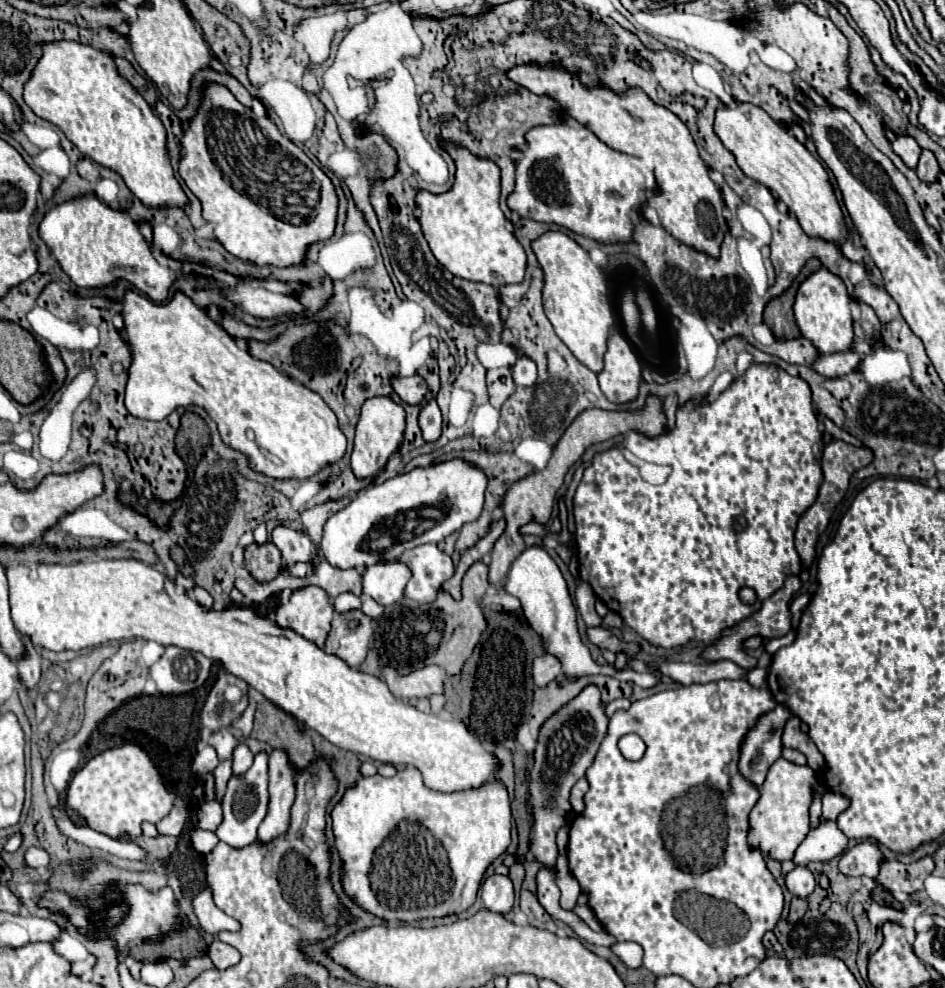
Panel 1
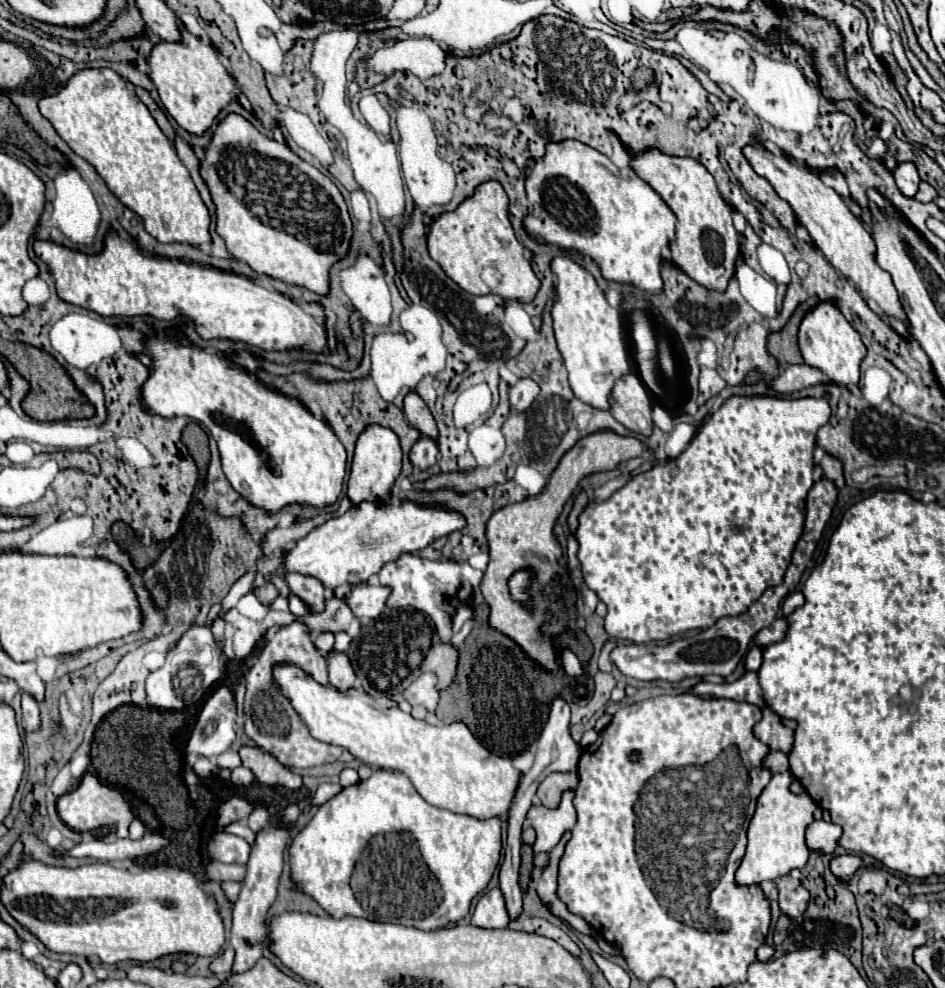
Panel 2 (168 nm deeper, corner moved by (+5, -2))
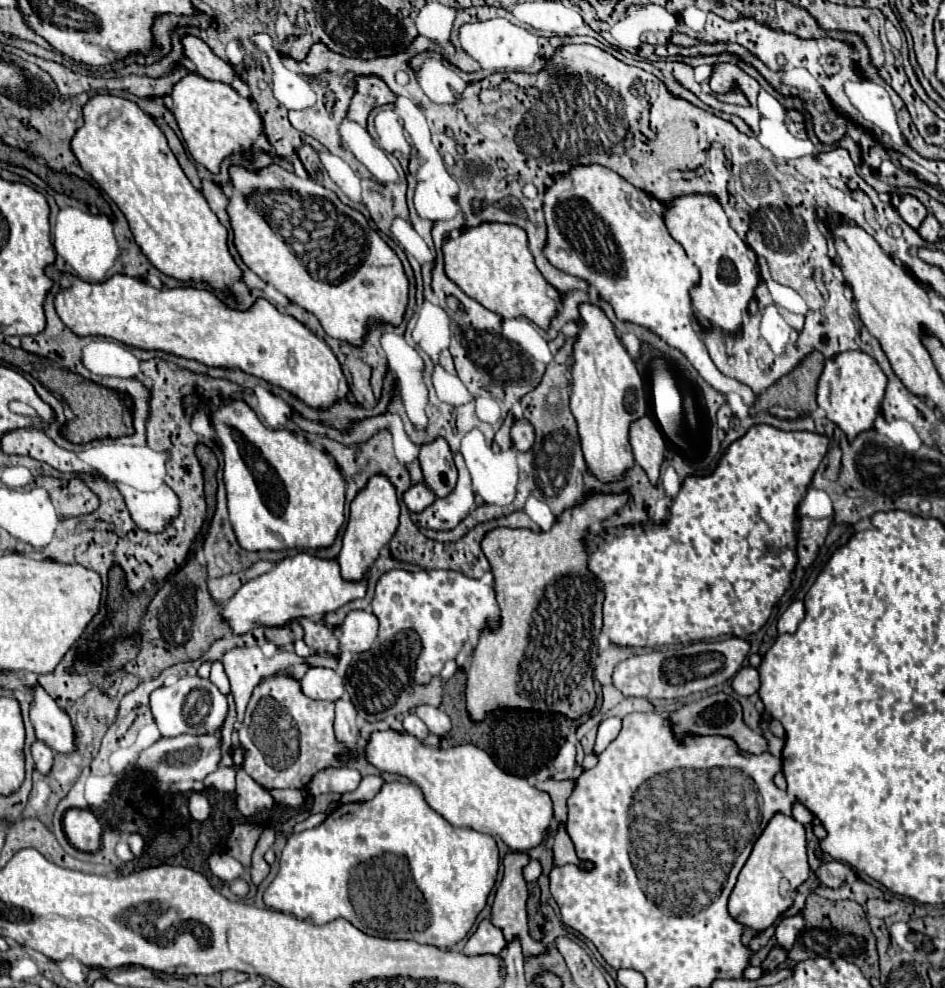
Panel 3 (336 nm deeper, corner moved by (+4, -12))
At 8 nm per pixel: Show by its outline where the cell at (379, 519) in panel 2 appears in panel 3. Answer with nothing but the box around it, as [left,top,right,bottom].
[220,552,368,636]

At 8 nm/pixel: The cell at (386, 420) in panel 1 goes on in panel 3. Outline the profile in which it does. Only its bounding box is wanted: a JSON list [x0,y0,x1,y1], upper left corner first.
[338,474,400,582]

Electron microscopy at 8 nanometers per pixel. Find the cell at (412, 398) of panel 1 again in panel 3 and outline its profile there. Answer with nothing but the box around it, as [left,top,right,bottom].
[420,438,458,498]

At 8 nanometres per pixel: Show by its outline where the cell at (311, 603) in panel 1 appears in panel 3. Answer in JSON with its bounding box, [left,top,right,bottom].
[238,674,336,790]

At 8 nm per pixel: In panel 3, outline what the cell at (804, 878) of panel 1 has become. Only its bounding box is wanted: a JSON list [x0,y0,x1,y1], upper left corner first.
[776,914,804,950]

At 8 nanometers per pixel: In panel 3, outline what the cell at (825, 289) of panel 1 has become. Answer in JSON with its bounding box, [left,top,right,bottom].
[818,352,888,440]

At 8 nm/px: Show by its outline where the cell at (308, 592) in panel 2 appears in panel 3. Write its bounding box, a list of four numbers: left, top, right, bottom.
[302,618,338,656]

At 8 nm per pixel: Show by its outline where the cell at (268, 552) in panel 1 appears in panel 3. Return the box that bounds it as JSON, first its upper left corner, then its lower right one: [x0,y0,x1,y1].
[264,622,304,648]

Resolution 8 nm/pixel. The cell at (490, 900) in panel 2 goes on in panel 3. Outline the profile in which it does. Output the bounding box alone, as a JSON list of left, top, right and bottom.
[464,918,506,956]

